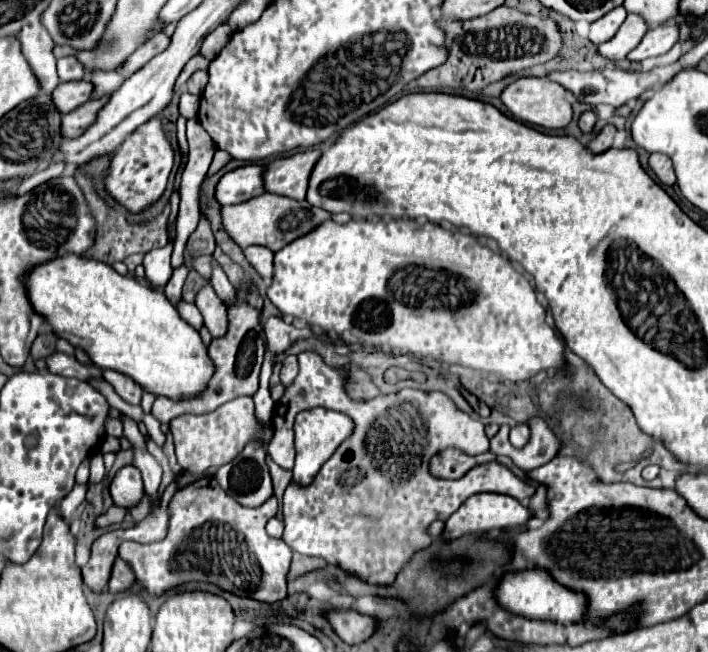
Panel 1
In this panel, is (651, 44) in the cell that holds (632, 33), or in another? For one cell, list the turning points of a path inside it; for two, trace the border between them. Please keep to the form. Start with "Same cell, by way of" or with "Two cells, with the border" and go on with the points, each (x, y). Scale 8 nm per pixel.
Two cells, with the border (626, 60), (627, 54), (639, 45), (648, 29)

